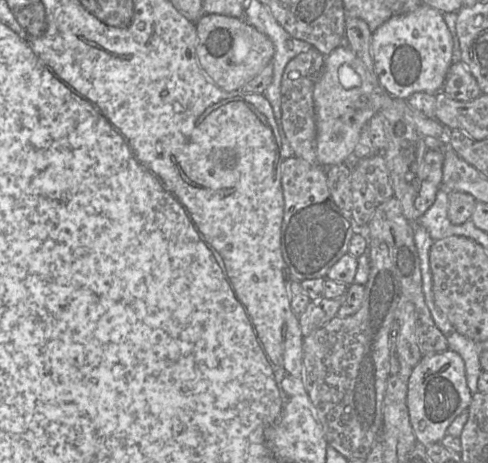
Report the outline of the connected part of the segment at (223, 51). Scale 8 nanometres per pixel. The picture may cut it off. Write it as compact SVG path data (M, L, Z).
M204 14L196 23L197 59L204 73L222 90L234 92L257 76L274 56L272 41L242 20L221 14Z

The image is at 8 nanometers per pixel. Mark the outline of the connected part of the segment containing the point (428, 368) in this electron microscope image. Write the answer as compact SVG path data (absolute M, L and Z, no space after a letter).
M446 350L424 356L411 372L405 397L417 443L439 443L447 435L447 429L454 419L467 410L472 395L467 385L464 360L458 353Z

